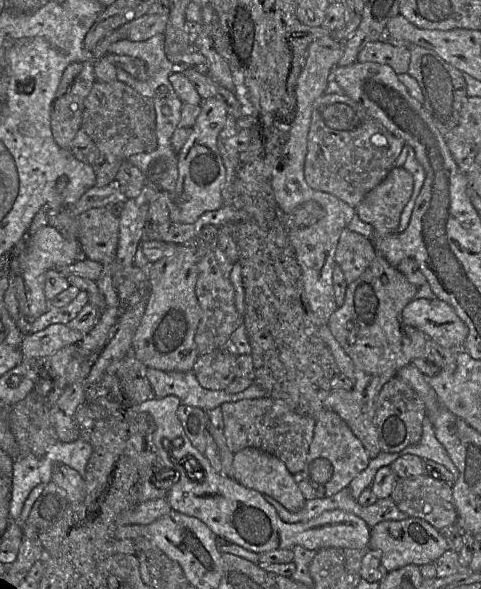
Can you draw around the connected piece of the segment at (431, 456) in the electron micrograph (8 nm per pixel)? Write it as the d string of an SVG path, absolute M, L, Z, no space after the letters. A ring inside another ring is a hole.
M427 414L423 419L422 436L419 443L408 446L397 452L398 458L405 455L415 455L424 461L433 461L444 466L453 476L454 481L459 477L459 473L445 448L437 440L433 425Z

